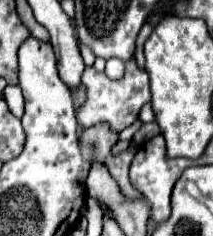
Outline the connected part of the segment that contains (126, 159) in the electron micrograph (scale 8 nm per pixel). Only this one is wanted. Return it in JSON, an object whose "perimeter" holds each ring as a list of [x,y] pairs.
{"perimeter":[[[132,140],[118,142],[112,148],[110,156],[106,158],[106,166],[108,166],[108,172],[112,174],[112,178],[118,182],[120,190],[124,192],[124,196],[128,196],[132,200],[140,200],[142,194],[130,184],[130,178],[128,178],[128,170],[130,170],[134,154],[136,154],[136,146],[132,144]]]}

